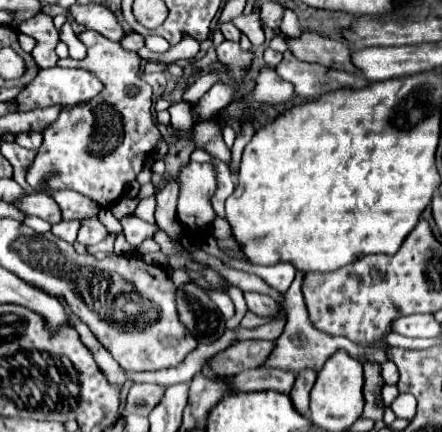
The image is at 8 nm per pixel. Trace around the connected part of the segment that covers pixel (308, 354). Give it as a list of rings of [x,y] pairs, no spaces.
[[[295,275],[295,281],[291,283],[289,291],[285,293],[285,311],[287,311],[287,325],[283,329],[283,333],[279,335],[279,339],[275,341],[275,351],[271,351],[271,359],[267,359],[267,363],[263,365],[263,369],[291,369],[295,373],[299,373],[301,369],[315,369],[319,371],[325,361],[339,349],[347,351],[351,357],[355,359],[371,359],[371,363],[383,363],[387,359],[387,353],[383,347],[373,347],[371,351],[363,351],[363,347],[359,347],[357,343],[351,343],[347,337],[333,337],[327,335],[323,331],[319,331],[311,319],[307,319],[307,309],[303,303],[303,293],[301,293],[301,285],[303,285],[303,275]]]

